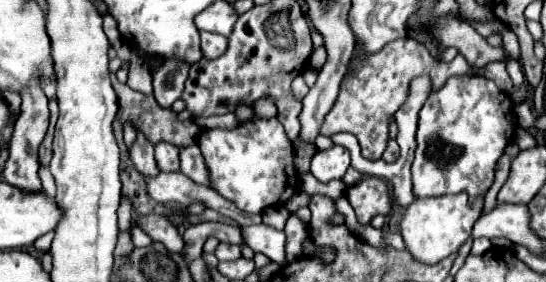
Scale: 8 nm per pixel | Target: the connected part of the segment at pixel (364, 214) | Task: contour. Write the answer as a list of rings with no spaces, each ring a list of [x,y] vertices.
[[[365,176],[357,184],[349,186],[345,190],[345,196],[349,204],[353,206],[357,218],[361,224],[369,224],[373,216],[391,216],[393,210],[393,198],[389,194],[389,188],[385,180],[377,176]]]

